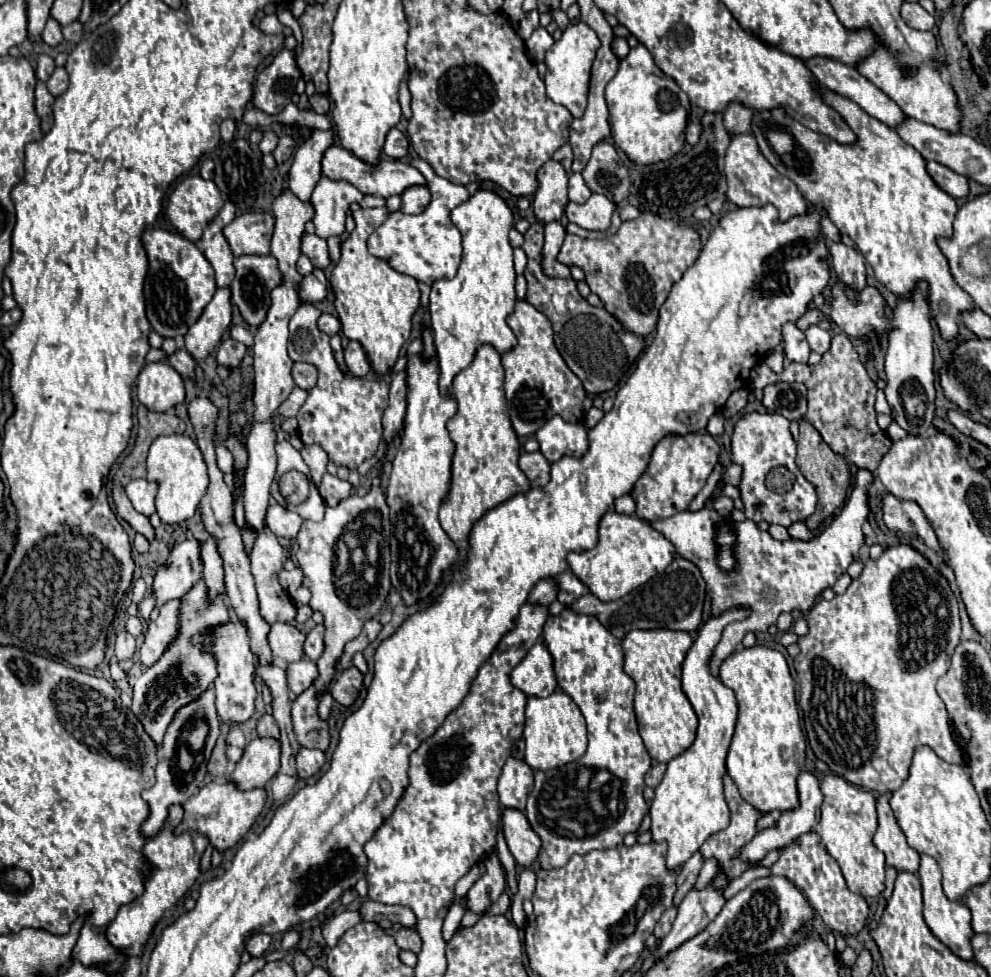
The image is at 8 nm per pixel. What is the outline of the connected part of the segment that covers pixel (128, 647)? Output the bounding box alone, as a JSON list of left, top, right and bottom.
[115,631,135,661]

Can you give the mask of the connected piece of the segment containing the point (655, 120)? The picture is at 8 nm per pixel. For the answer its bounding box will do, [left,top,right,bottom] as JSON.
[605,45,689,165]

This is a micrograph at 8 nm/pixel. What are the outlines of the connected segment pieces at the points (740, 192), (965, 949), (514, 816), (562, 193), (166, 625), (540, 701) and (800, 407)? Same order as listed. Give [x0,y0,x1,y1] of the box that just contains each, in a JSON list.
[[725,133,807,221],[919,855,973,961],[501,807,541,867],[533,159,569,223],[139,599,179,665],[525,691,587,771],[763,383,807,421]]

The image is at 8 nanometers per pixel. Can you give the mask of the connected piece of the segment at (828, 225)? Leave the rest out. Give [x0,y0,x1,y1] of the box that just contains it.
[821,217,839,241]

